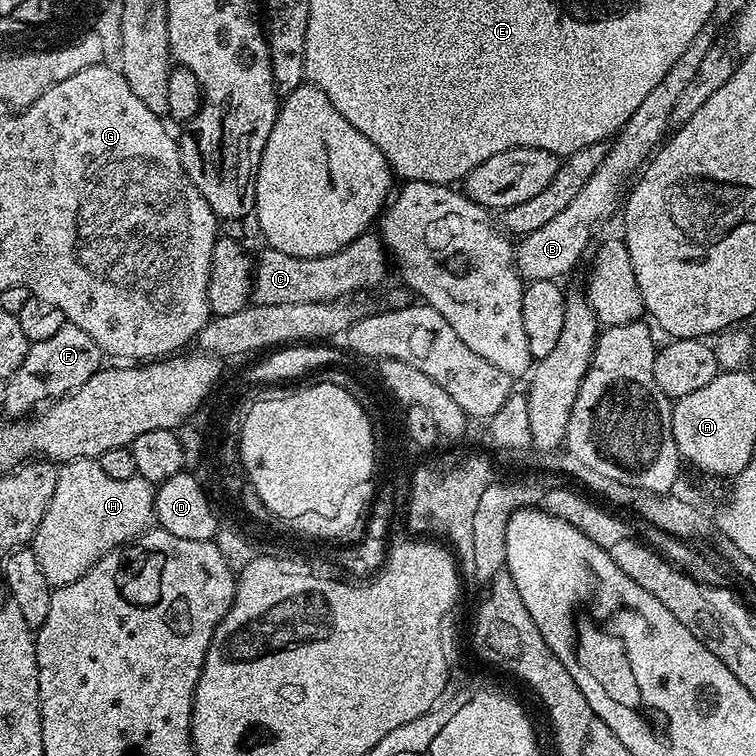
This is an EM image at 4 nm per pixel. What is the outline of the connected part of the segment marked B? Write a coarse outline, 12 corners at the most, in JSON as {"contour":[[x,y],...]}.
{"contour":[[704,24],[608,144],[590,182],[519,237],[525,281],[559,281],[617,215],[706,50]]}

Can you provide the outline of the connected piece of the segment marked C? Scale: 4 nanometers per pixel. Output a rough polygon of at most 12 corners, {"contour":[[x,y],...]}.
{"contour":[[376,234],[314,258],[267,246],[252,300],[340,302],[390,268]]}

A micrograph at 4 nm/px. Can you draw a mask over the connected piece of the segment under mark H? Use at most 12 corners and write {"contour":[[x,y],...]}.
{"contour":[[61,463],[31,542],[53,589],[153,527],[156,488]]}

